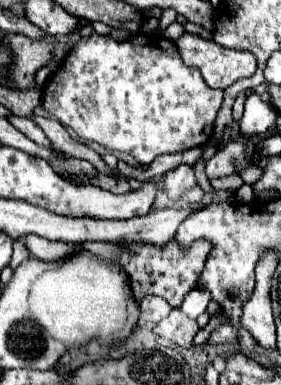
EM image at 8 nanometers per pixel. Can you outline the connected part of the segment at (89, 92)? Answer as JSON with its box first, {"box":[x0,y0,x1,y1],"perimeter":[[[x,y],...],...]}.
{"box":[42,32,222,166],"perimeter":[[[94,32],[86,42],[78,42],[70,50],[42,90],[44,110],[62,126],[108,150],[130,154],[140,166],[148,166],[160,154],[176,154],[208,142],[222,106],[222,90],[210,88],[196,68],[184,66],[176,44],[158,34],[134,34],[126,42],[116,42],[112,36]]]}

